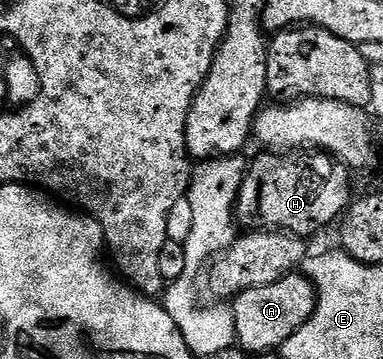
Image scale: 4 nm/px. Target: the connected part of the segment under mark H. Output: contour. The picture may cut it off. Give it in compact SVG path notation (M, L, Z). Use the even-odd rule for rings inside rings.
M272 150L260 153L248 165L245 181L237 195L235 220L245 230L276 230L290 232L293 236L310 238L316 232L321 232L329 223L336 221L351 203L354 195L349 185L350 169L346 168L340 160L320 150L294 150L278 154Z

